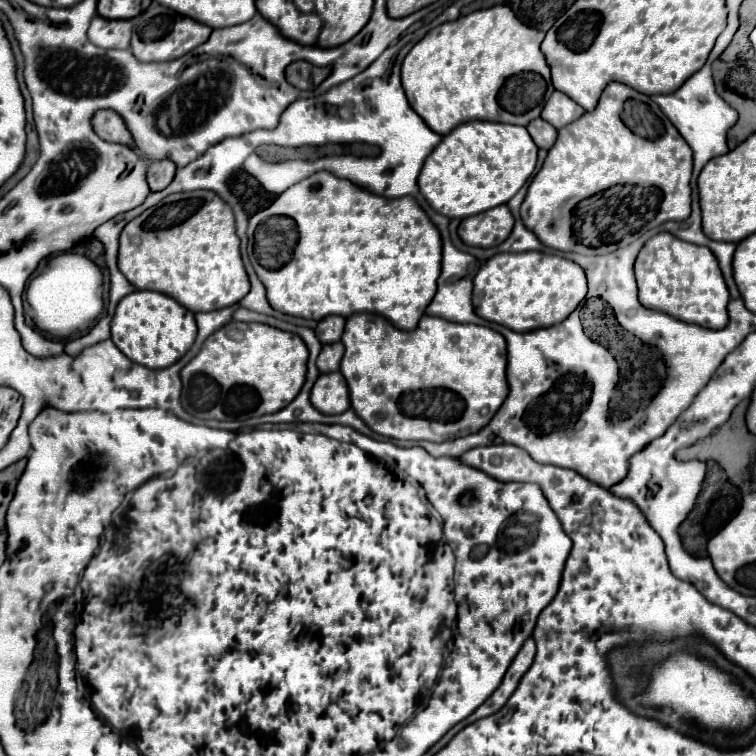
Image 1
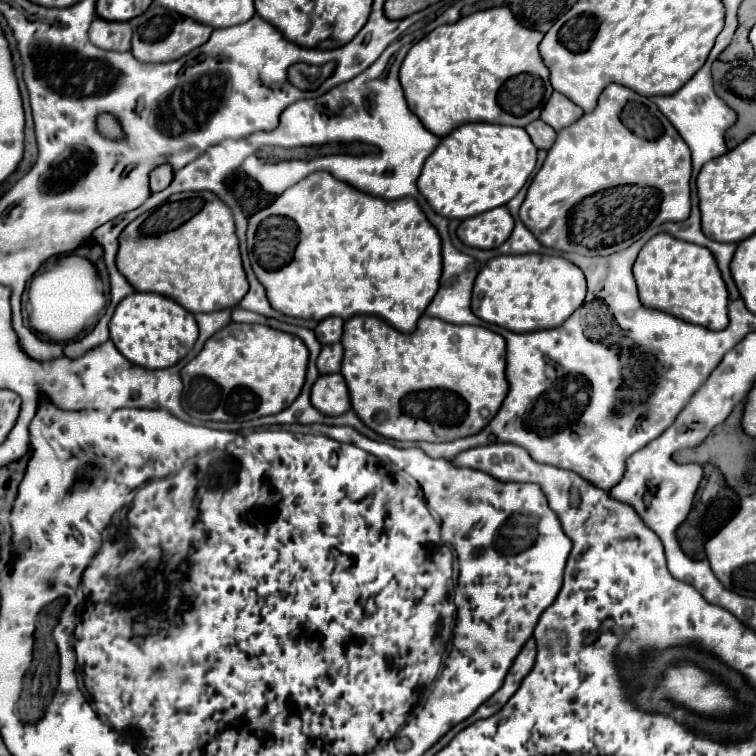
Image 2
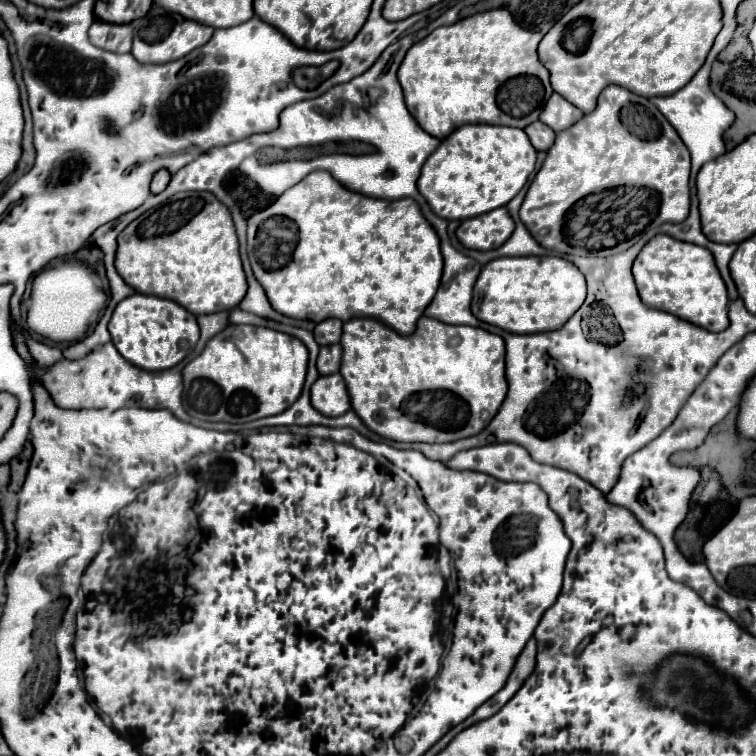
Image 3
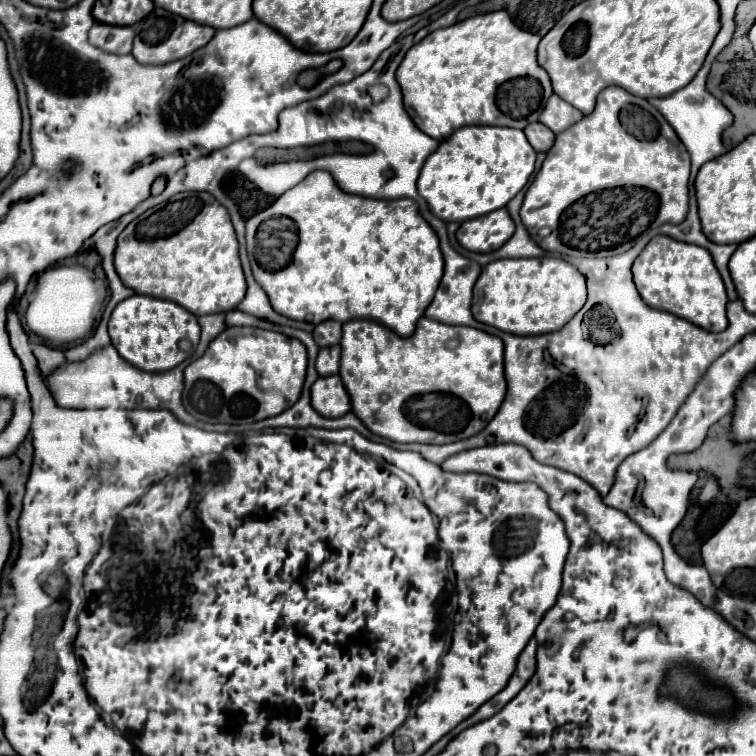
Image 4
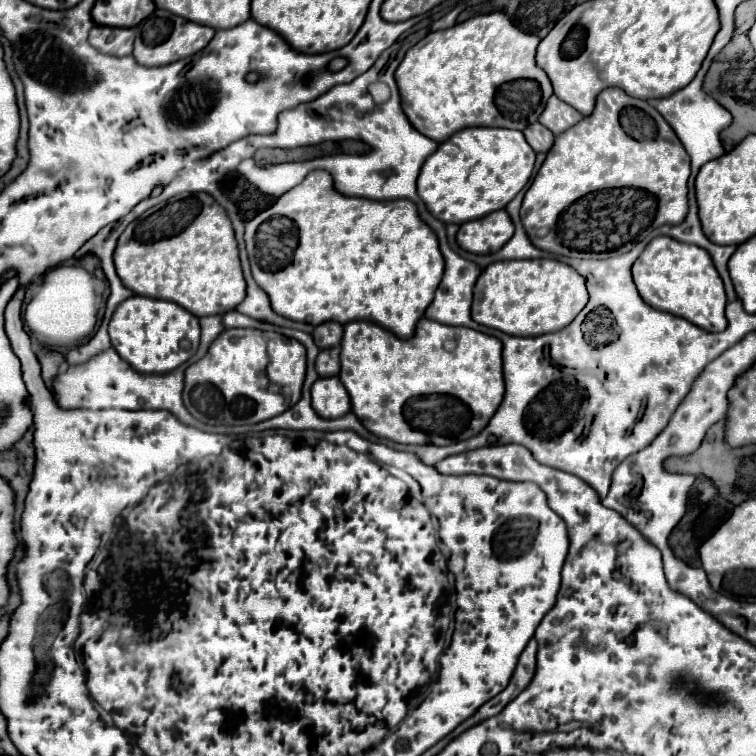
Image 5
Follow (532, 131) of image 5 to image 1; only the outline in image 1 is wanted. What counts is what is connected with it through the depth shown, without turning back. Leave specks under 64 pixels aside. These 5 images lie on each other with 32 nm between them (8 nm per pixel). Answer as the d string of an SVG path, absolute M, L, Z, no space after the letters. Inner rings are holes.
M542 118L532 120L532 122L526 126L526 130L530 132L534 144L536 144L538 148L544 148L544 150L550 150L550 148L554 146L554 142L556 142L556 136L558 136L556 128L552 128L552 124L544 122Z

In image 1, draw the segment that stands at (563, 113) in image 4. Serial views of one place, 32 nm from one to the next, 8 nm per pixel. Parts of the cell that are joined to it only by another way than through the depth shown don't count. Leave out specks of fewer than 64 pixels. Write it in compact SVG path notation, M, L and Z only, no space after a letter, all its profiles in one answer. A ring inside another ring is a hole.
M554 92L542 108L542 118L558 130L568 126L572 120L578 120L582 114L584 114L584 108L578 106L574 100L570 100L562 92Z

